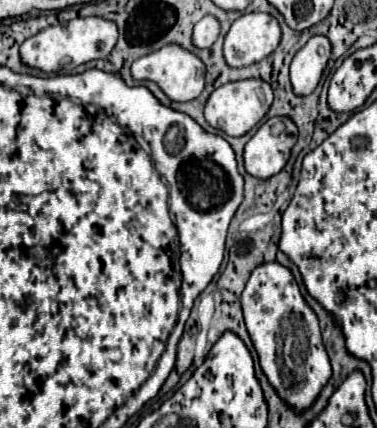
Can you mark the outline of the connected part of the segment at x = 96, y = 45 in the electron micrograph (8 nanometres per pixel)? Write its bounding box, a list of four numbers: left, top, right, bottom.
[20,17,118,73]

